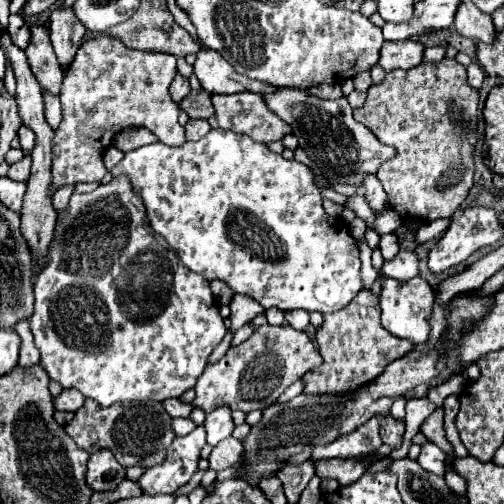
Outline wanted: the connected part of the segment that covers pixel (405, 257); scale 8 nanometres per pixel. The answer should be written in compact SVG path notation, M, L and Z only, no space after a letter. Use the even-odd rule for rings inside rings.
M400 250L394 260L384 262L382 270L384 270L384 274L390 276L390 278L400 280L400 282L406 282L406 280L410 280L410 278L420 276L418 264L420 264L420 260L418 260L418 256L416 256L412 250Z

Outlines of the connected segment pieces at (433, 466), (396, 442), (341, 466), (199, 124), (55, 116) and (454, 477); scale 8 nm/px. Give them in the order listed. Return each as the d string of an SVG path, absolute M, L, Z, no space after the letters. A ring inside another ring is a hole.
M428 442L428 444L422 446L418 462L420 462L422 468L426 468L428 472L434 472L438 476L444 476L444 472L446 472L446 466L444 466L446 454L436 444L432 444L432 442Z
M384 416L380 420L380 436L382 436L382 442L392 446L392 448L400 448L402 444L402 436L404 436L404 420L396 420L394 416Z
M330 458L330 460L316 460L314 462L316 476L322 480L336 480L340 488L346 488L356 482L368 468L368 462L358 462L358 460L344 460L344 458Z
M188 120L186 122L186 140L200 140L210 130L208 120Z
M44 96L44 106L46 106L46 120L52 130L56 130L62 122L62 110L60 110L60 100L52 100L50 96Z
M450 466L448 468L448 472L446 472L446 480L448 480L448 486L454 490L454 492L458 492L458 494L464 494L466 492L466 480Z

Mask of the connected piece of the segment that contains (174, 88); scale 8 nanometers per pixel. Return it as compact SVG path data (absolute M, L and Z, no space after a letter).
M176 76L174 78L174 82L170 84L170 96L172 96L172 100L176 102L176 104L180 104L182 102L182 98L186 96L190 92L190 84L188 84L188 78L184 78L184 76Z

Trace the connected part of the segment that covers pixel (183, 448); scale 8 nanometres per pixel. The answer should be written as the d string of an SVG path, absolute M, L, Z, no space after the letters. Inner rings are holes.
M204 424L196 426L188 436L174 438L174 442L168 448L166 460L162 464L148 468L140 478L144 494L174 494L198 470L198 454L204 444Z

